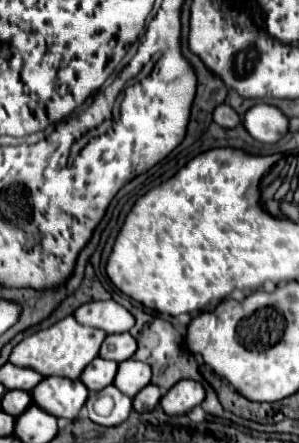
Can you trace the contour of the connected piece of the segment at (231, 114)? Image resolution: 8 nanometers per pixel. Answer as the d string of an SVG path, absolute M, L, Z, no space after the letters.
M221 104L221 106L217 106L215 112L213 112L213 122L219 124L221 128L235 128L235 126L241 122L241 118L237 116L237 112L235 112L231 106Z

